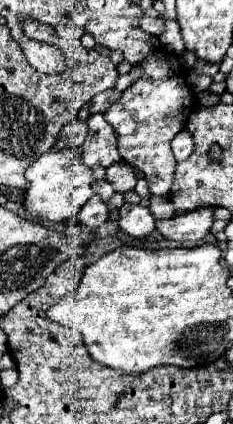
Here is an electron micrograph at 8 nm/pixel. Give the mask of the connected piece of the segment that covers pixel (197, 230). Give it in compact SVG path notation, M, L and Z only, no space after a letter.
M200 207L186 215L156 221L156 229L172 241L200 241L214 223L214 207Z

